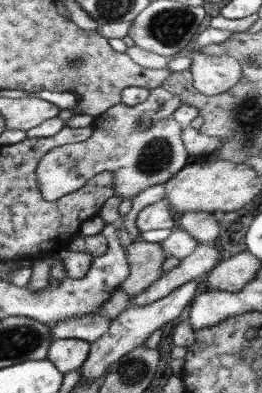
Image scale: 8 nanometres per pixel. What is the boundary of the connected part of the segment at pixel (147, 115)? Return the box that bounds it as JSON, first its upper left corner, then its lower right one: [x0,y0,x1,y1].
[36,87,192,201]

